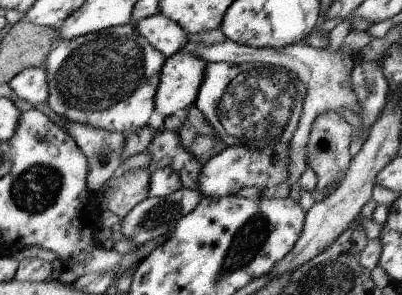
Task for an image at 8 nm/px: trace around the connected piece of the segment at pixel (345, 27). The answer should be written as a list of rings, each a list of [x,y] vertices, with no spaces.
[[[348,19],[339,20],[328,27],[328,42],[325,47],[314,48],[305,44],[291,44],[282,48],[254,48],[236,44],[231,40],[225,40],[223,43],[212,46],[200,46],[193,42],[187,42],[182,52],[189,52],[193,55],[209,62],[223,62],[239,65],[239,63],[253,63],[255,65],[271,65],[279,69],[287,70],[296,75],[296,78],[303,84],[306,93],[302,99],[302,110],[295,131],[288,143],[290,153],[287,164],[287,185],[296,184],[299,175],[304,171],[306,166],[306,143],[308,140],[309,130],[313,120],[317,115],[327,110],[336,110],[340,107],[349,109],[353,113],[360,112],[360,105],[357,101],[355,92],[350,84],[350,73],[355,64],[349,54],[342,53],[342,43],[346,35],[350,32],[350,23]]]

